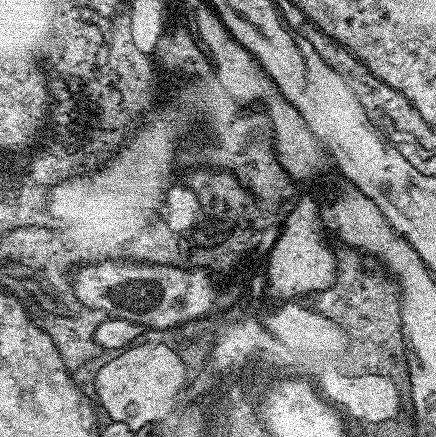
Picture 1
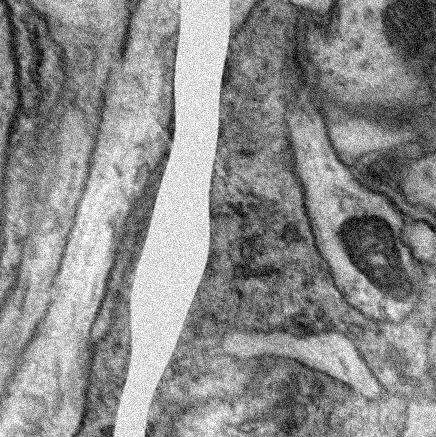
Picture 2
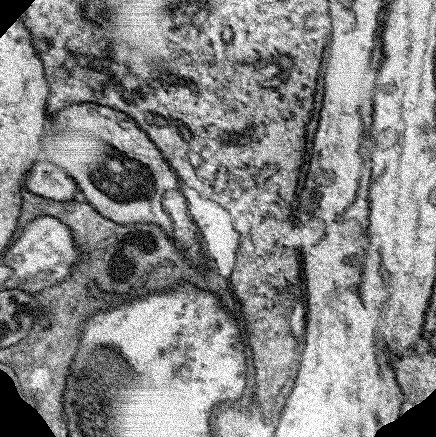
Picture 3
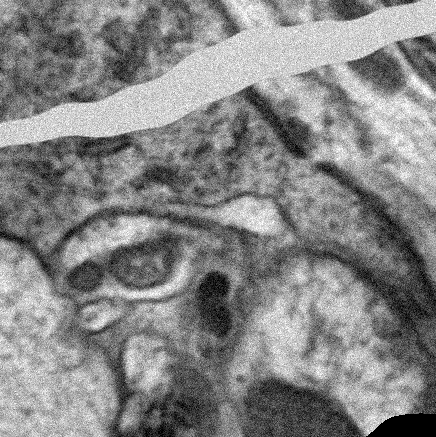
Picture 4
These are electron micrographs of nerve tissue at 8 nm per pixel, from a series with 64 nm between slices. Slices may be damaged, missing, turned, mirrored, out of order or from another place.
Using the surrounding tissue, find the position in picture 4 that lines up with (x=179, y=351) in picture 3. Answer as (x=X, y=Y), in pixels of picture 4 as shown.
(x=317, y=337)

